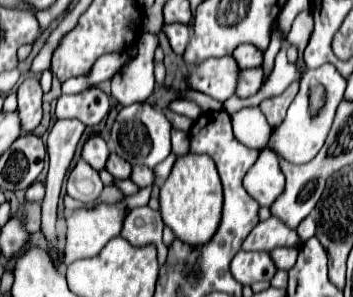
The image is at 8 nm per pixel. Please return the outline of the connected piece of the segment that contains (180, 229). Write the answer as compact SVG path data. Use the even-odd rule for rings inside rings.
M187 153L173 165L171 175L161 185L161 217L163 223L175 233L175 237L191 247L201 247L213 239L221 225L223 211L223 185L213 161L205 155Z

